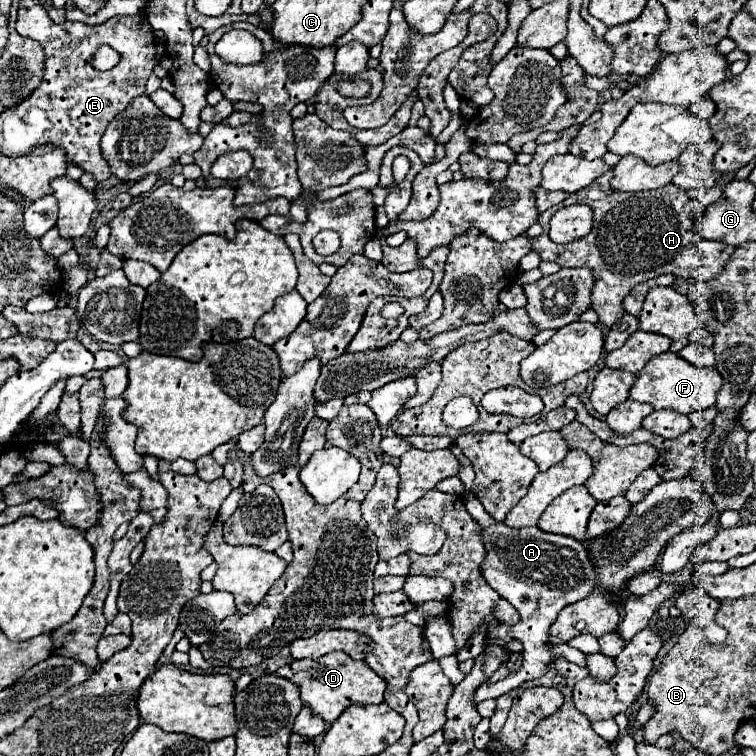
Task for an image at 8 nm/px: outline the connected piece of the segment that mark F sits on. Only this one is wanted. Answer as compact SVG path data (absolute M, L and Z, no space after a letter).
M674 352L660 354L652 358L642 374L636 378L636 384L630 390L630 398L638 402L648 402L656 410L660 408L672 408L680 414L692 414L696 410L704 410L716 404L716 392L722 386L722 376L716 368L704 368L704 366L692 366L690 362L684 362Z

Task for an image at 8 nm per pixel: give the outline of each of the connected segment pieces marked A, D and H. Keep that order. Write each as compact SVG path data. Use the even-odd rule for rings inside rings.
M474 494L466 496L466 508L472 508L472 518L482 528L482 542L486 548L486 558L484 558L480 570L482 570L484 580L520 612L518 624L501 626L499 623L489 633L487 644L505 646L514 638L524 642L522 668L496 684L492 684L492 682L482 684L474 696L476 704L482 700L488 700L488 698L496 698L496 692L506 694L526 680L540 678L548 670L550 662L556 656L564 656L568 662L586 666L586 656L580 650L570 648L568 644L560 644L560 646L548 644L548 628L558 618L558 612L564 606L586 598L596 588L596 568L590 564L588 552L582 546L582 542L578 542L570 536L548 534L548 532L540 530L538 526L510 528L504 522L496 522L484 510L482 502Z
M330 652L318 660L294 660L292 664L278 668L276 674L298 684L304 704L308 704L330 724L350 704L380 704L386 690L386 682L366 662L352 660L344 652Z
M612 170L596 178L584 190L570 194L556 208L548 208L538 218L538 224L548 230L550 218L558 208L570 204L590 204L594 210L594 228L586 238L562 246L554 244L544 232L540 238L530 240L532 250L536 250L542 260L558 262L562 268L588 268L594 272L592 310L596 310L604 326L614 326L624 316L622 300L636 284L660 274L710 280L722 270L734 252L732 246L724 242L702 240L698 234L704 210L710 206L710 202L722 196L722 188L680 190L674 184L666 184L664 188L646 192L616 192L612 190L610 180Z

